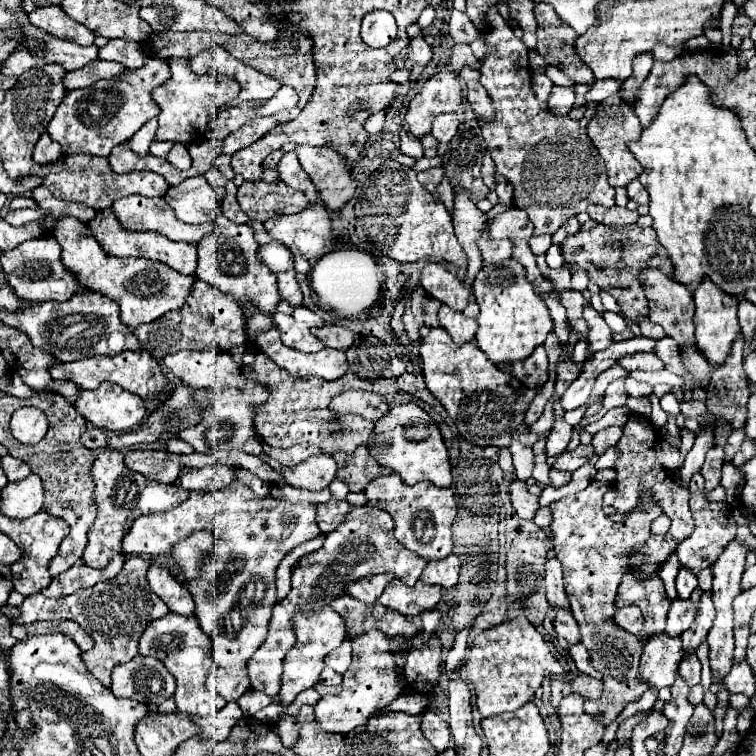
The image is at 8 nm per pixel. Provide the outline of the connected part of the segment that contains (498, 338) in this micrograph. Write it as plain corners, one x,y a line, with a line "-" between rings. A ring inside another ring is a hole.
506,259
502,265
484,265
474,283
472,283
472,293
474,299
480,307
480,313
476,317
478,323
478,331
476,331
476,345
486,353
486,357
500,365
500,363
514,363
514,361
524,361
528,355
532,355
532,351
538,345
544,345
548,333
554,329
554,323
550,319
548,307
544,305
544,301
534,293
532,285
526,279
526,269
514,261
514,259

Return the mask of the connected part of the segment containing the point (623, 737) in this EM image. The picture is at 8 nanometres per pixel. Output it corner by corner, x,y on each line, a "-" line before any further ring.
646,714
634,715
634,717
628,717
620,723
618,727
618,733
616,733
616,741
618,741
618,747
624,747
624,745
630,745
630,737
632,737
632,727
636,727
636,723
640,723
645,718

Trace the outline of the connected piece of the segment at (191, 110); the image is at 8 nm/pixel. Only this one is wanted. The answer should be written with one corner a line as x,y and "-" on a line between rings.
168,59
168,65
172,77
152,91
152,99
160,107
154,141
174,141
190,145
206,133
212,111
216,111
220,105
230,103
238,95
240,85
224,75
194,75
188,69
188,59

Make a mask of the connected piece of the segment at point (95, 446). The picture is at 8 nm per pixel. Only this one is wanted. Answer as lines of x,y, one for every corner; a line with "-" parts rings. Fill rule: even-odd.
88,429
88,435
82,435
82,443
88,447
88,449
92,449
92,451
100,451
100,449
104,449
106,447
106,437
104,437
104,433
100,431
100,429

